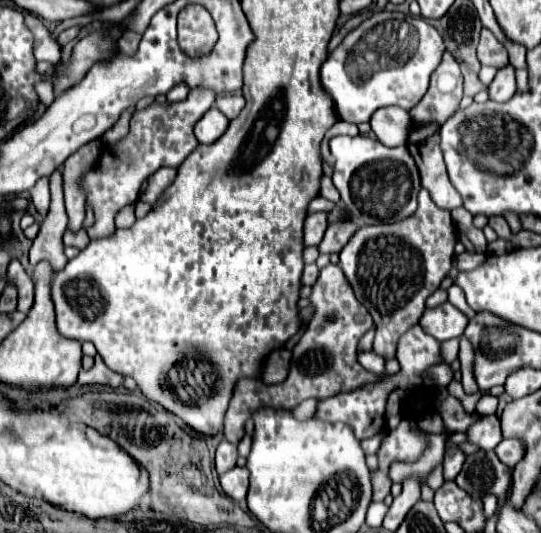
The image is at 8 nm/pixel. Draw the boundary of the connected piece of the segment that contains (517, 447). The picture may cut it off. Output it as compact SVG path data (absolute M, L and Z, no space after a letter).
M504 439L504 441L494 449L494 453L496 453L496 457L498 457L504 465L512 467L512 465L516 465L516 463L522 459L522 445L520 445L518 439Z

